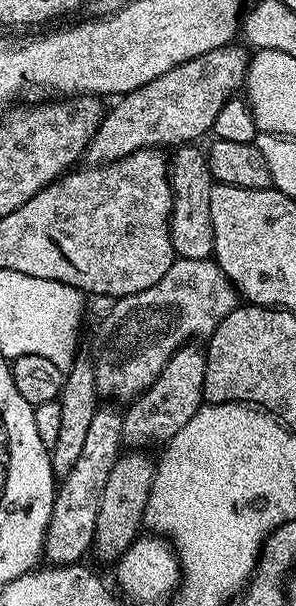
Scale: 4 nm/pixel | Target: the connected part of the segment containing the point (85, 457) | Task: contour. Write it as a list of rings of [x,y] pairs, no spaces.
[[[106,406],[99,407],[92,418],[84,446],[73,464],[72,470],[61,477],[54,493],[52,518],[46,527],[46,541],[42,547],[45,559],[51,565],[77,564],[85,552],[91,551],[96,530],[96,514],[100,510],[100,497],[104,495],[104,485],[108,483],[108,473],[118,461],[123,451],[122,442],[123,413],[113,412]]]

